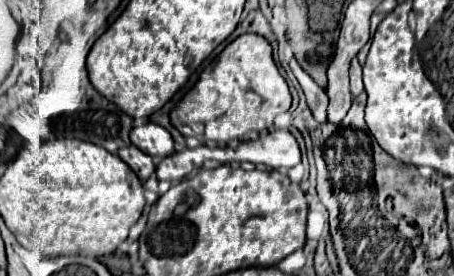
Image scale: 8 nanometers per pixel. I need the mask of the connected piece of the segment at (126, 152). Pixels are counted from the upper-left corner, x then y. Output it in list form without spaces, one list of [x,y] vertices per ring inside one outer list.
[[[127,146],[119,150],[119,158],[139,176],[141,182],[145,182],[153,172],[155,172],[155,164],[151,160],[151,156],[143,154],[139,148],[135,146]]]

